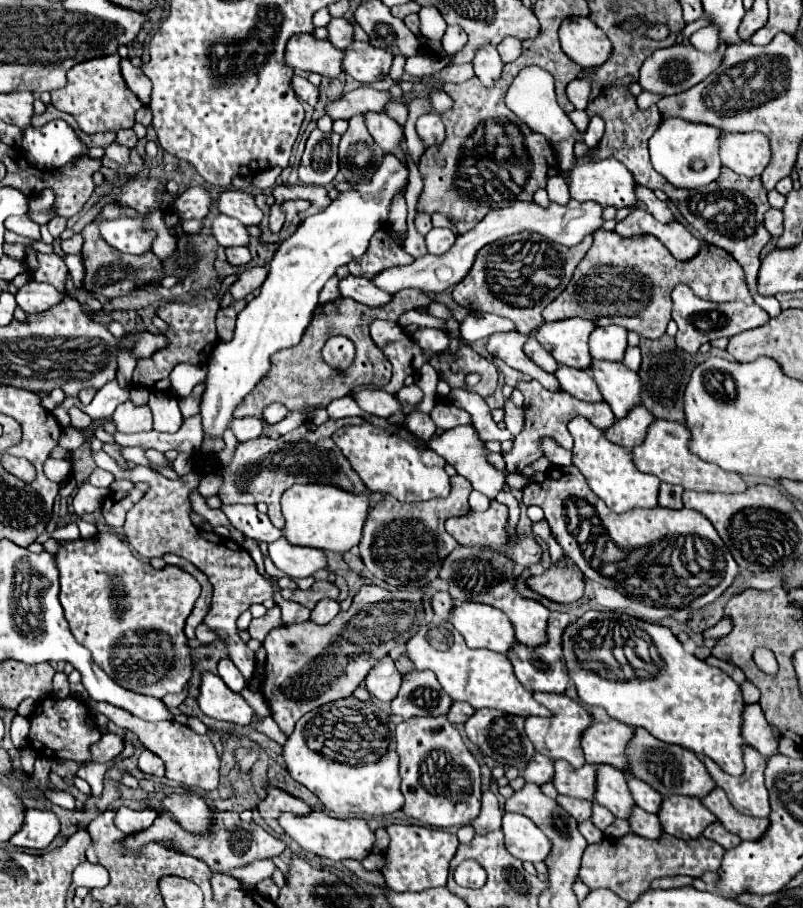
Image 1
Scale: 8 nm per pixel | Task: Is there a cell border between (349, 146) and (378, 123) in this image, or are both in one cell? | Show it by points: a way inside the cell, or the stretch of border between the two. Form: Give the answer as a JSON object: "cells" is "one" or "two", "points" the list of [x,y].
{"cells":"two","points":[[364,115],[367,128],[369,129],[369,132],[371,133],[373,140],[375,140],[375,142],[385,152]]}

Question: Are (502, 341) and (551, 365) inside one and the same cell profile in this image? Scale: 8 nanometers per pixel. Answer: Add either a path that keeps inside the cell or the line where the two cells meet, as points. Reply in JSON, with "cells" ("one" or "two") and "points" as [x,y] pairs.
{"cells":"two","points":[[528,336],[527,343],[524,343],[525,354],[545,372],[555,373]]}

